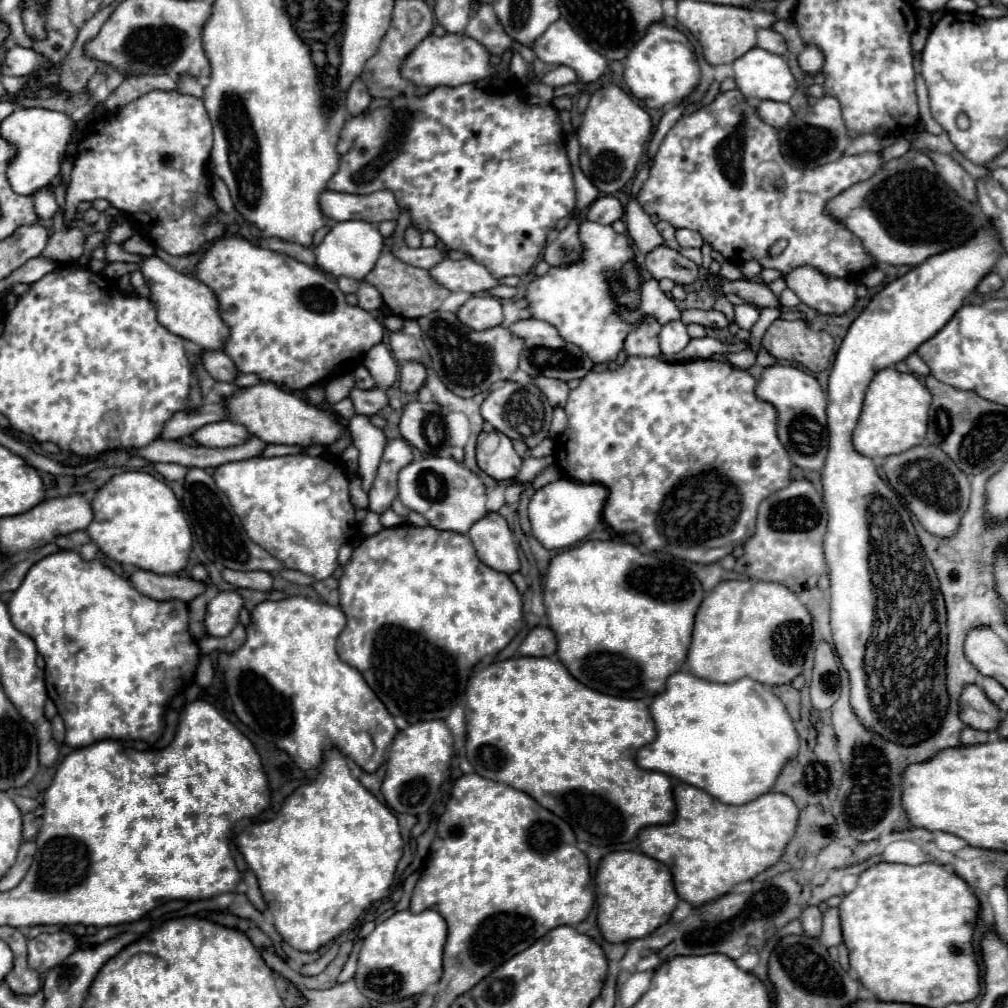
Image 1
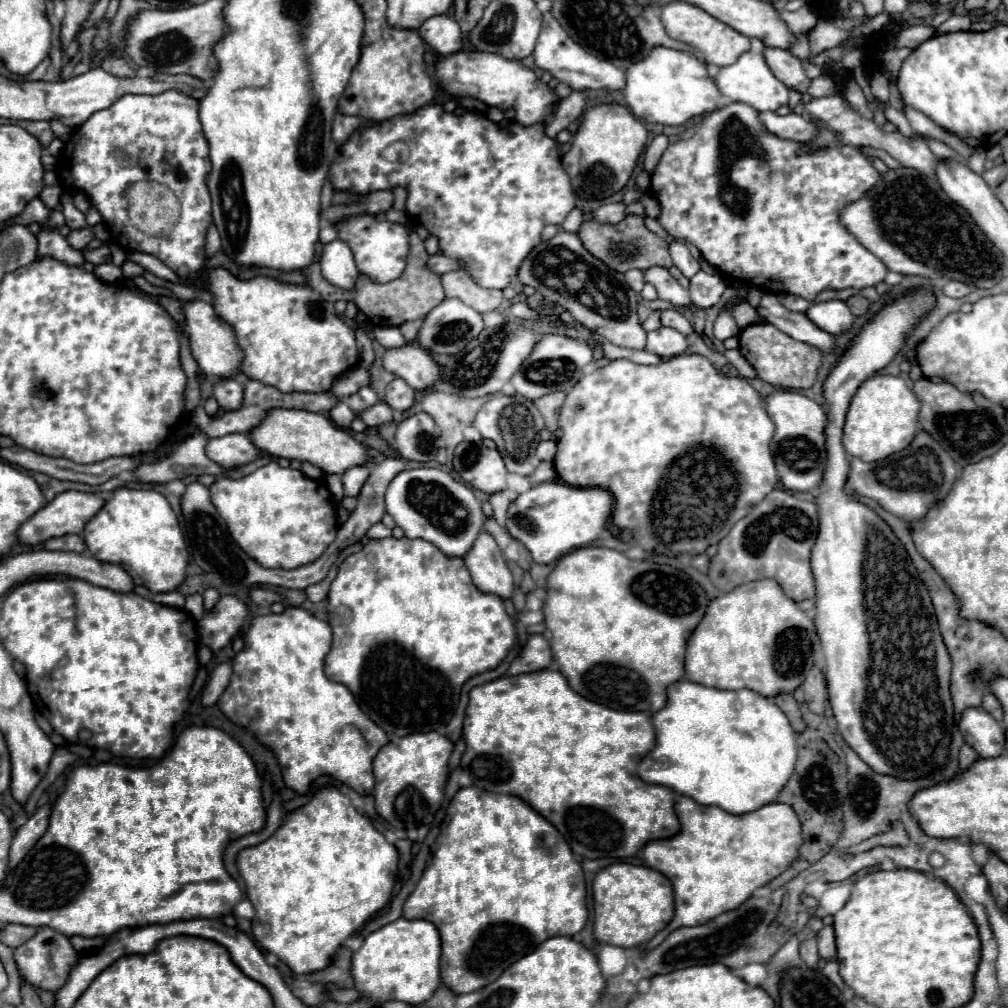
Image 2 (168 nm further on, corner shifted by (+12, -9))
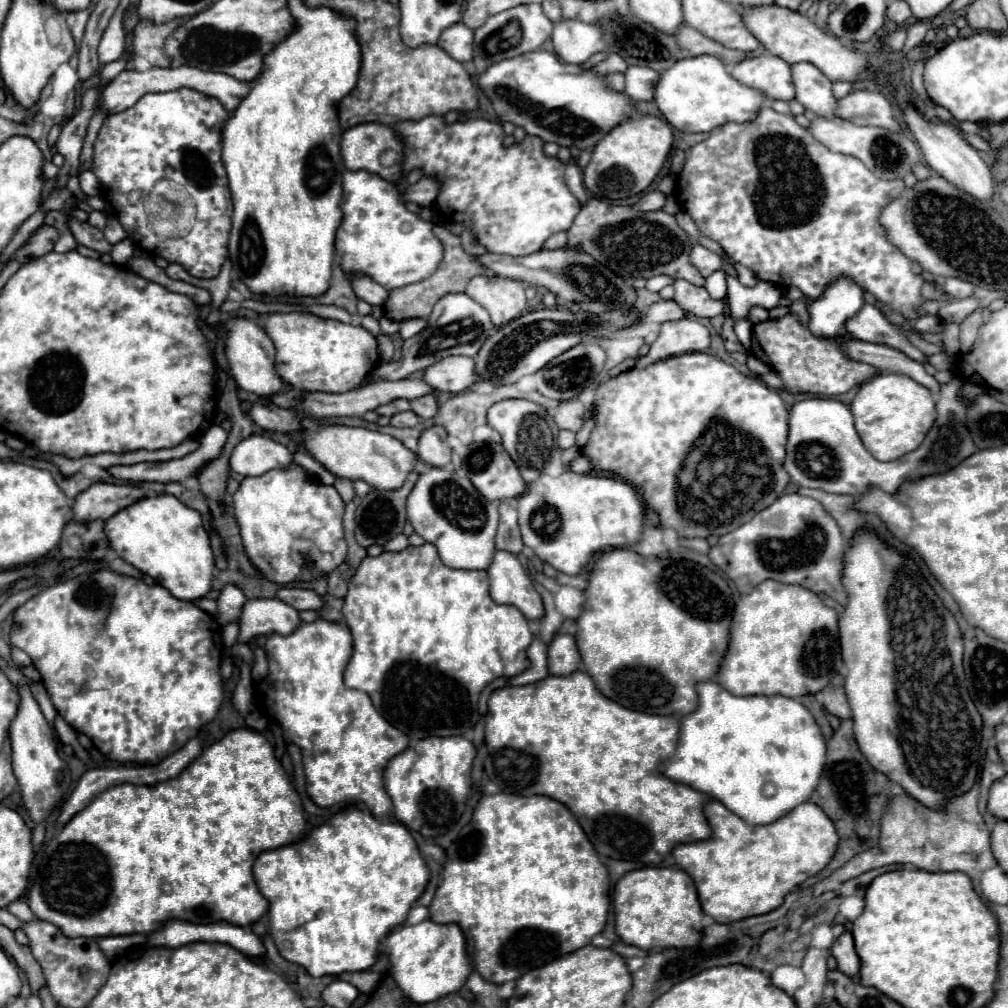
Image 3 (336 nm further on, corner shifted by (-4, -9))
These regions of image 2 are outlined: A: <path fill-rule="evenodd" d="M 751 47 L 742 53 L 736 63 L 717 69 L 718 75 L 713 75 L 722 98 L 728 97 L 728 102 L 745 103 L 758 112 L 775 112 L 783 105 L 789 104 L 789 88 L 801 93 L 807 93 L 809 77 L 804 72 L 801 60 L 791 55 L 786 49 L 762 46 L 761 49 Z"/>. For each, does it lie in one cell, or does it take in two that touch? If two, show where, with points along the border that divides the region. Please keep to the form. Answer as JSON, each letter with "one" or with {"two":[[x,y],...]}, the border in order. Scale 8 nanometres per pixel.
{"A":{"two":[[761,49],[762,58],[769,70],[788,88]]}}

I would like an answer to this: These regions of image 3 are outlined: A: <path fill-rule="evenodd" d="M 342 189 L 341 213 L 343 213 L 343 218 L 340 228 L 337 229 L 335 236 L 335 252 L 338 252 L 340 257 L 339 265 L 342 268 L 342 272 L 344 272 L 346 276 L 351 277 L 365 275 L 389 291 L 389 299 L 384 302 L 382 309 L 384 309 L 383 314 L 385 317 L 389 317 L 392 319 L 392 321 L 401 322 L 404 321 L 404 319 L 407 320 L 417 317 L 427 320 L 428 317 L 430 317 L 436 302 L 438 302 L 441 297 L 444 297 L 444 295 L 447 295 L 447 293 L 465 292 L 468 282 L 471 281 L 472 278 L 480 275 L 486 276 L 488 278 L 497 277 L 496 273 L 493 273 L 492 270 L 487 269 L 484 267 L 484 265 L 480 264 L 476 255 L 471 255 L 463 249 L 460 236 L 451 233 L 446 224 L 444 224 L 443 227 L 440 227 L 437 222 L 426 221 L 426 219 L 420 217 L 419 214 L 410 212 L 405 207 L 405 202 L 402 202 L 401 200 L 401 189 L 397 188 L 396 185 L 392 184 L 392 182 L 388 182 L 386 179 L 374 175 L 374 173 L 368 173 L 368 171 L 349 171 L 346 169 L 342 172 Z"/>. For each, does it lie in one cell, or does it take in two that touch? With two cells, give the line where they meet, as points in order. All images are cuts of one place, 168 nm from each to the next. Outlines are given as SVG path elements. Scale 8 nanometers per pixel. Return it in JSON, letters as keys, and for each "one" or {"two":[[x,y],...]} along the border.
{"A":{"two":[[434,222],[432,232],[443,251],[437,269],[422,280],[393,288],[389,292]]}}

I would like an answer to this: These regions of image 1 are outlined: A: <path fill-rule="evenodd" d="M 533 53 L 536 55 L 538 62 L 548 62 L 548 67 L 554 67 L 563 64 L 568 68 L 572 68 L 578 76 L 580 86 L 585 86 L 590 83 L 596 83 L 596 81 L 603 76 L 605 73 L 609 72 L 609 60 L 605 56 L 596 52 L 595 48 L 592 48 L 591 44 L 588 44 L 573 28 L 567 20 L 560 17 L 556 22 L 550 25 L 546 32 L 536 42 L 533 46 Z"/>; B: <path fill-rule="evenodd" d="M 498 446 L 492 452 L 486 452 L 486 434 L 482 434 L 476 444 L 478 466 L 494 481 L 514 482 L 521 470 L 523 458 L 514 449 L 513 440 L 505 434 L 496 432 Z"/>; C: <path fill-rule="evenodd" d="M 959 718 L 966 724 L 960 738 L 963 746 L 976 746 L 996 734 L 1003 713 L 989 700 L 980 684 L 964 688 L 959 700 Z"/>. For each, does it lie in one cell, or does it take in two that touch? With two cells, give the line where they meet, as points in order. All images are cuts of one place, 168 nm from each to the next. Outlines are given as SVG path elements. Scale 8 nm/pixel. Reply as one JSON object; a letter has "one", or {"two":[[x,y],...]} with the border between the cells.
{"A":"one","B":"one","C":{"two":[[966,727],[969,726],[987,731],[992,735]]}}

